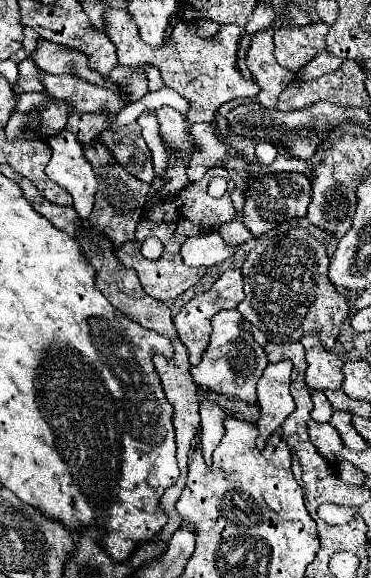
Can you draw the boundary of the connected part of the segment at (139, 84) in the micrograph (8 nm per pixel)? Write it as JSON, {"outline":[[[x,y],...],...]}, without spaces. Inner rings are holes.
{"outline":[[[115,66],[109,74],[111,80],[115,80],[129,96],[127,102],[135,102],[141,96],[145,96],[149,92],[147,88],[147,78],[143,74],[143,70],[135,70],[135,68],[125,68],[125,66]]]}

